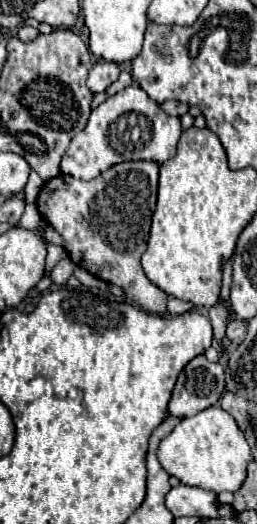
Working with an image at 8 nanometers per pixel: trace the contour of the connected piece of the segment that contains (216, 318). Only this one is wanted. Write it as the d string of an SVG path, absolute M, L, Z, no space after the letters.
M215 305L213 309L209 309L209 317L211 317L211 323L213 323L215 339L221 343L225 339L225 323L229 319L229 309L221 307L221 305Z

